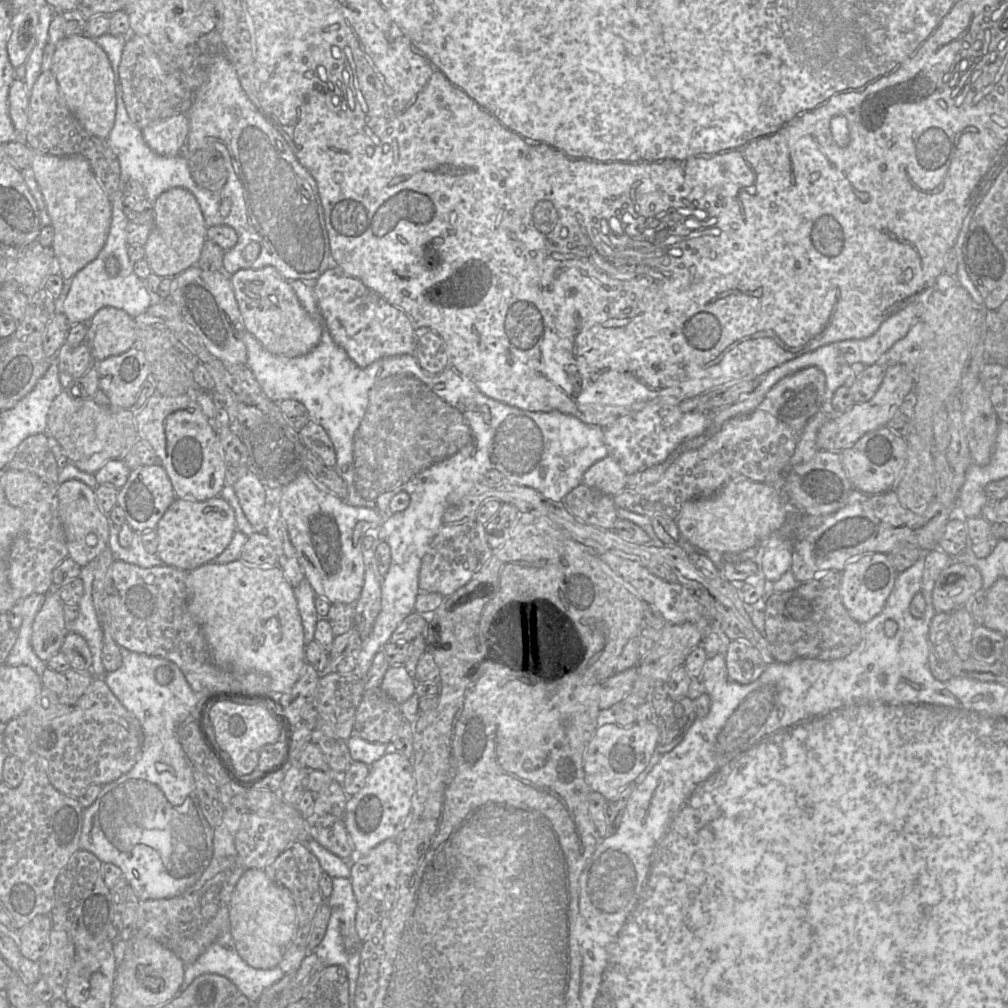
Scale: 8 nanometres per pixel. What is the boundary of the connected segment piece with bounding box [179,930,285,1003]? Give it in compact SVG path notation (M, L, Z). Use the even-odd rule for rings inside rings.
M230 930L223 933L212 943L203 954L192 964L185 967L184 980L179 993L184 991L198 976L203 974L218 974L228 978L237 987L240 994L246 996L252 1003L256 1003L262 993L279 982L285 973L279 968L256 969L249 966L238 954Z

